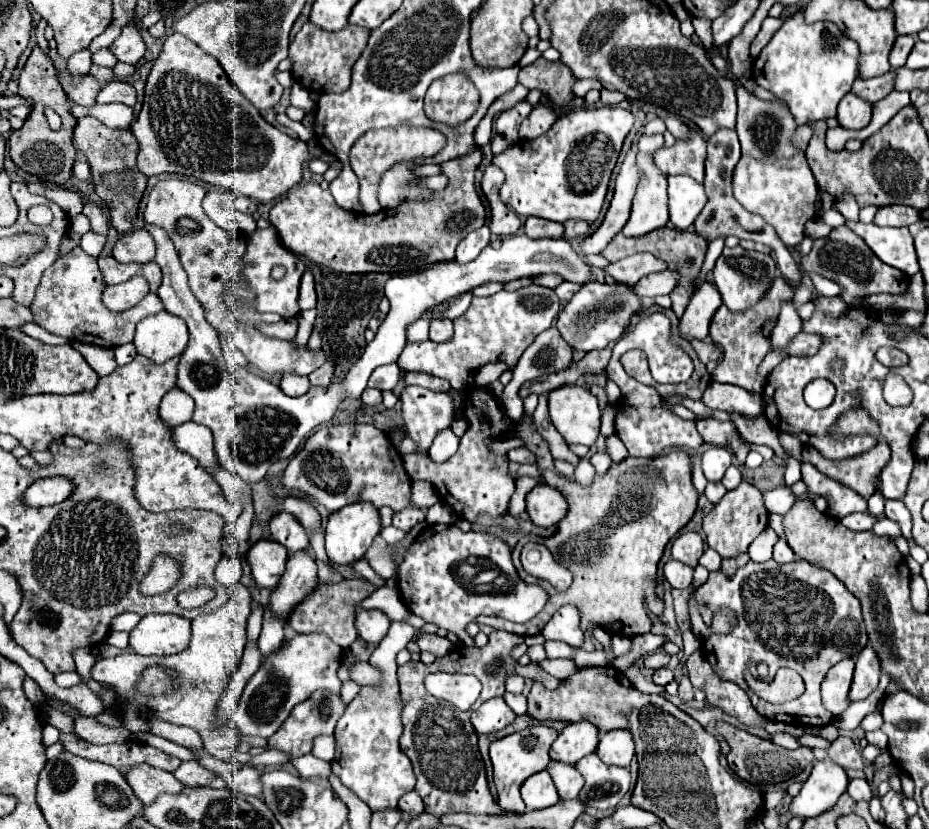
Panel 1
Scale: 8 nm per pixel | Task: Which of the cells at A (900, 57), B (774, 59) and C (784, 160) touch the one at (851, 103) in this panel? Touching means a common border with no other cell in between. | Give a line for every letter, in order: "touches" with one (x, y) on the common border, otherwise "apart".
A: apart
B: touches (840, 101)
C: apart

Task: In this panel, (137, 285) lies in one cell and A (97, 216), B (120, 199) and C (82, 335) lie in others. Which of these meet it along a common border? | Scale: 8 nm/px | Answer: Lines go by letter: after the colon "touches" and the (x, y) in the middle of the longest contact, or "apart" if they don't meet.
A: apart
B: apart
C: touches (116, 311)

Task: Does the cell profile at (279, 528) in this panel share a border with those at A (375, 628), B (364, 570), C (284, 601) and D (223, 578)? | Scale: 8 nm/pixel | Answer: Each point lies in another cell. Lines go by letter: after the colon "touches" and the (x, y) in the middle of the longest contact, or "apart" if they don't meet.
A: apart
B: apart
C: touches (299, 550)
D: apart

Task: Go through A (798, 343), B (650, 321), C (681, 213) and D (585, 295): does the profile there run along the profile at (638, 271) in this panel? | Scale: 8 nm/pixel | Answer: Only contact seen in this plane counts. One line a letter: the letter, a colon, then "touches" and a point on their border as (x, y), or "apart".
A: apart
B: apart
C: apart
D: touches (624, 283)

